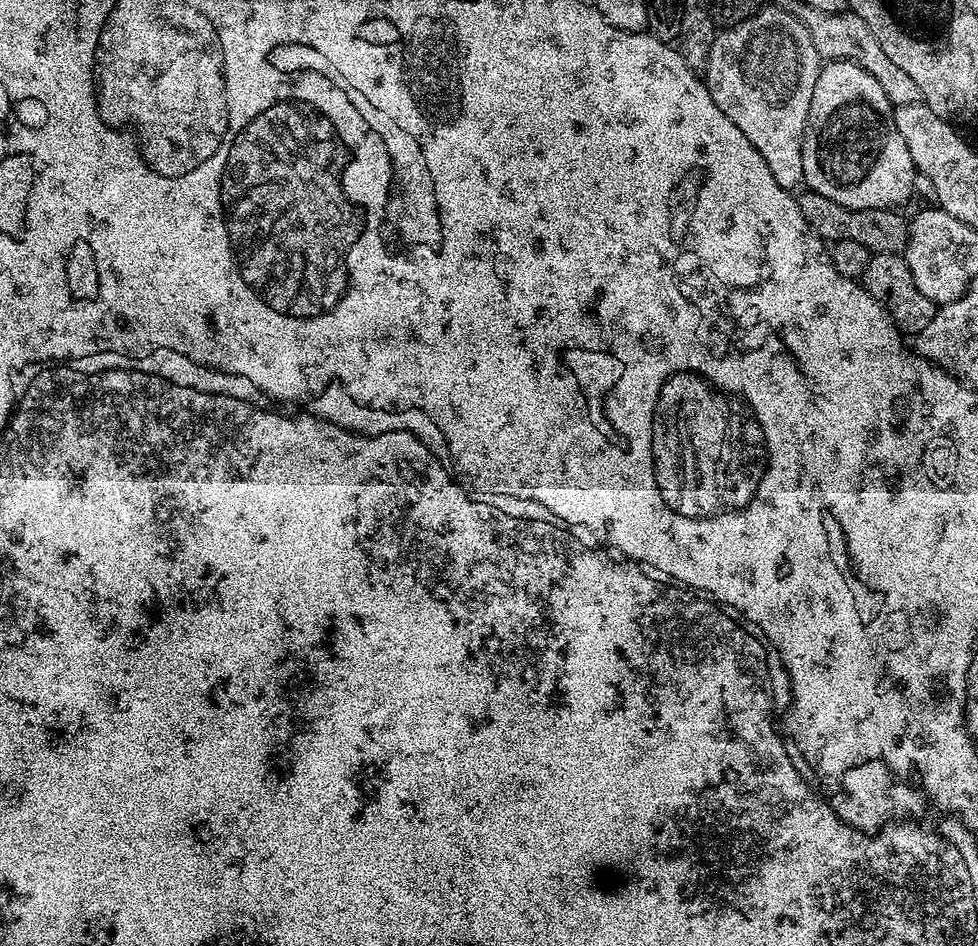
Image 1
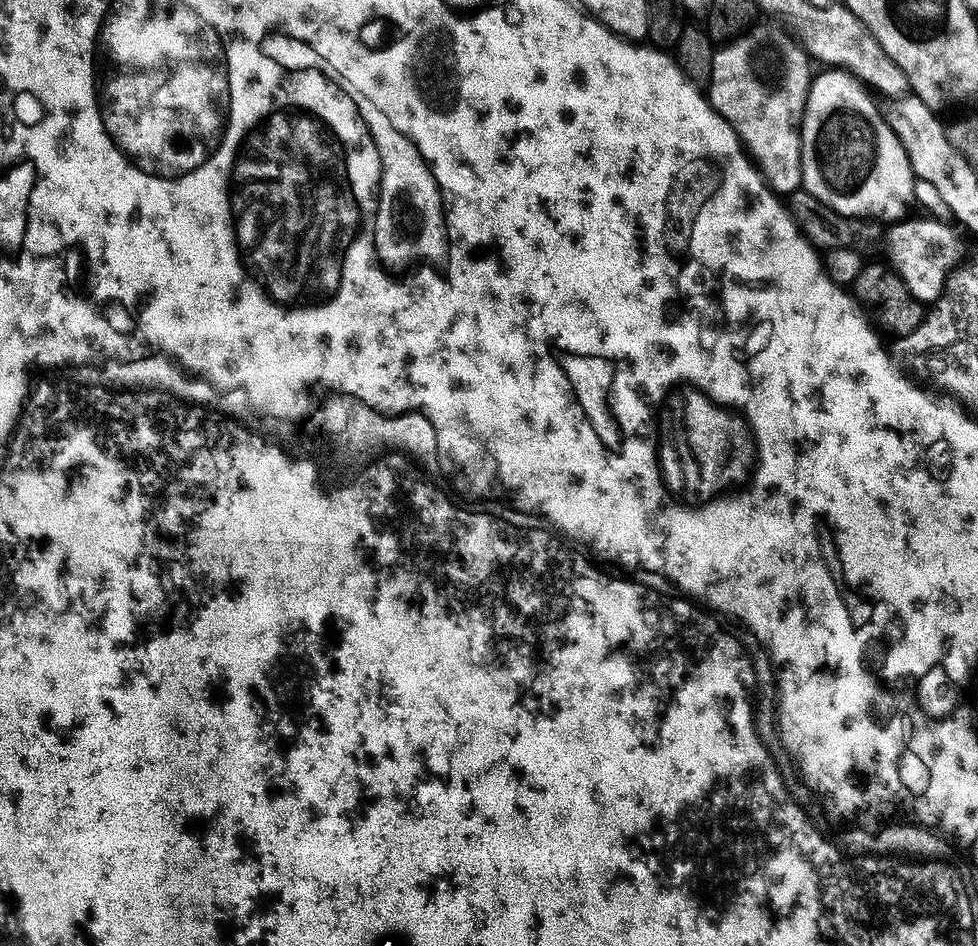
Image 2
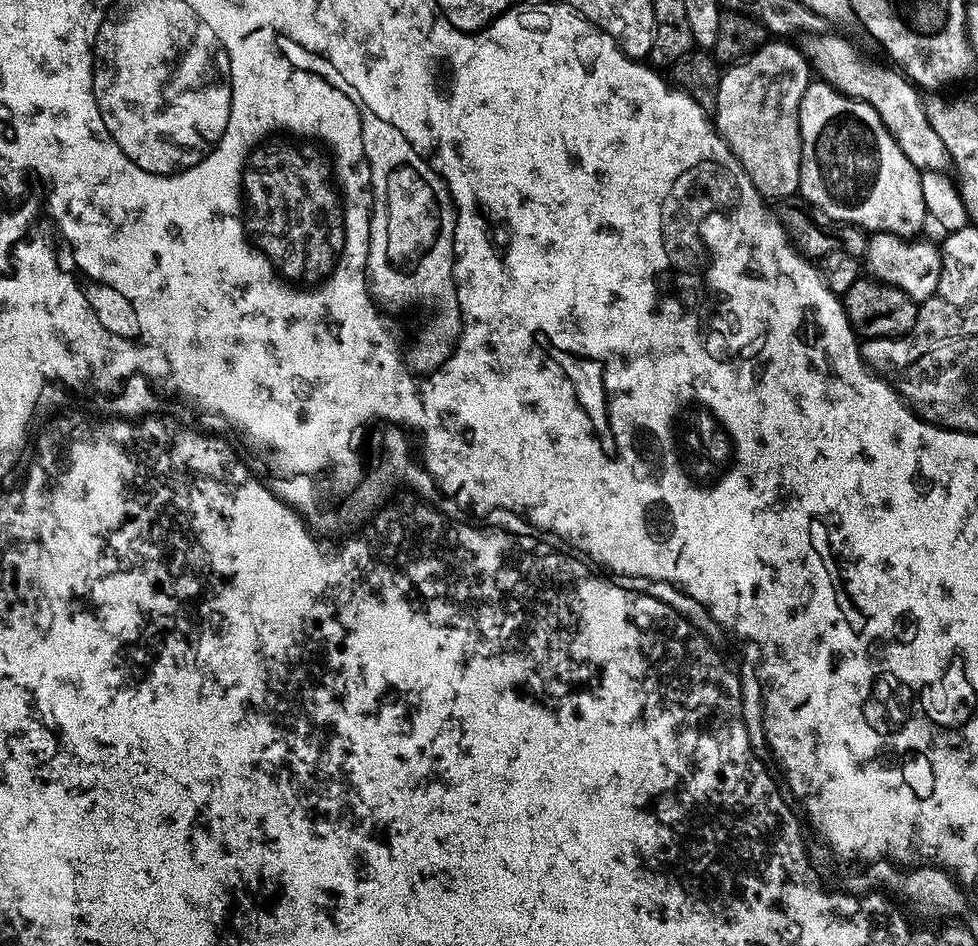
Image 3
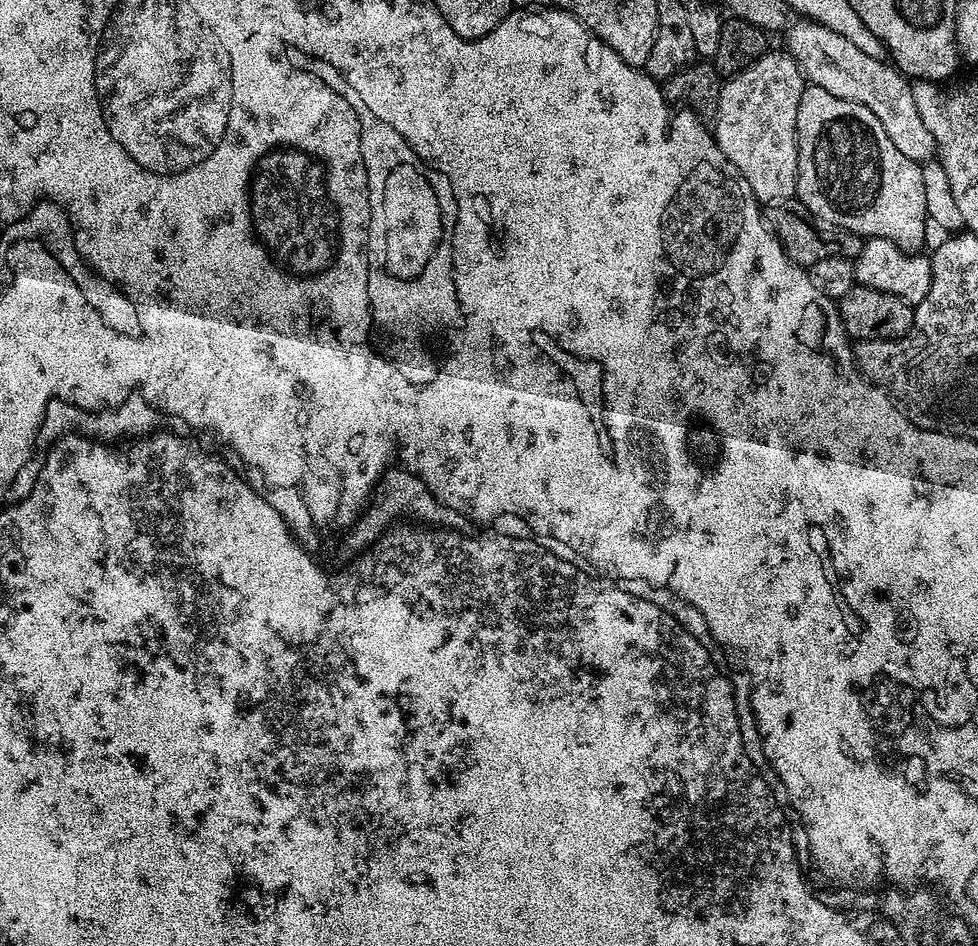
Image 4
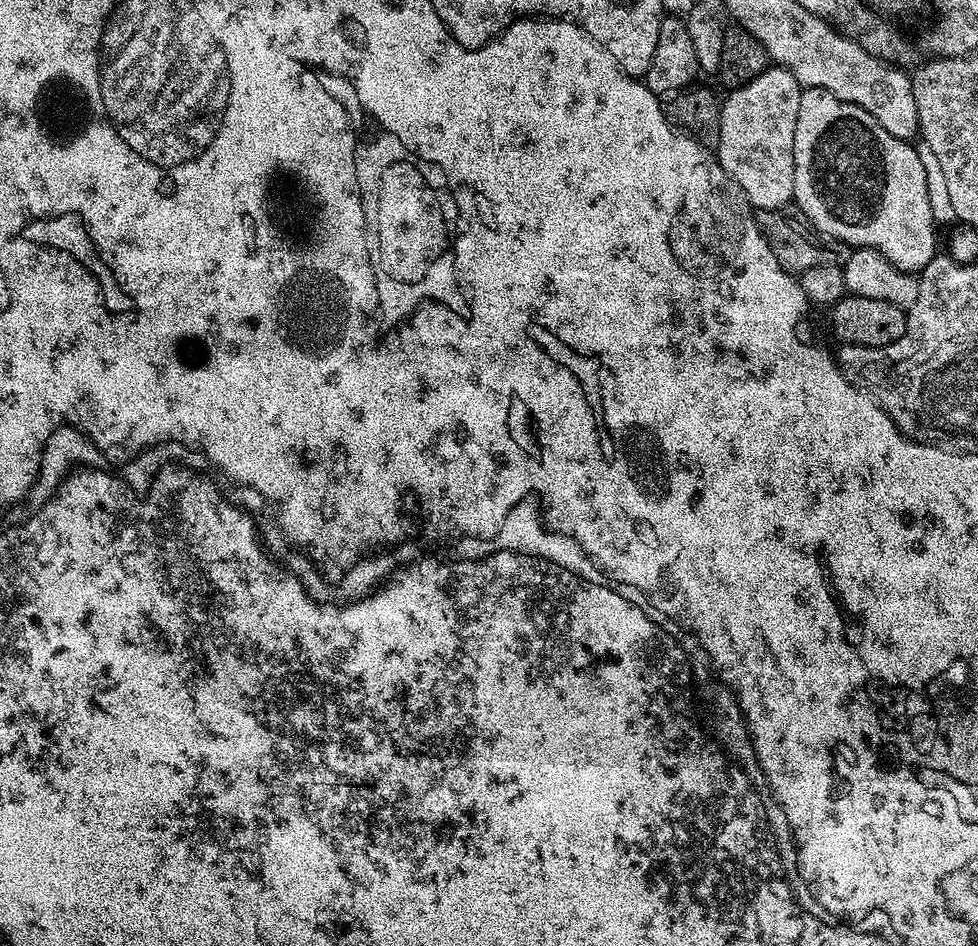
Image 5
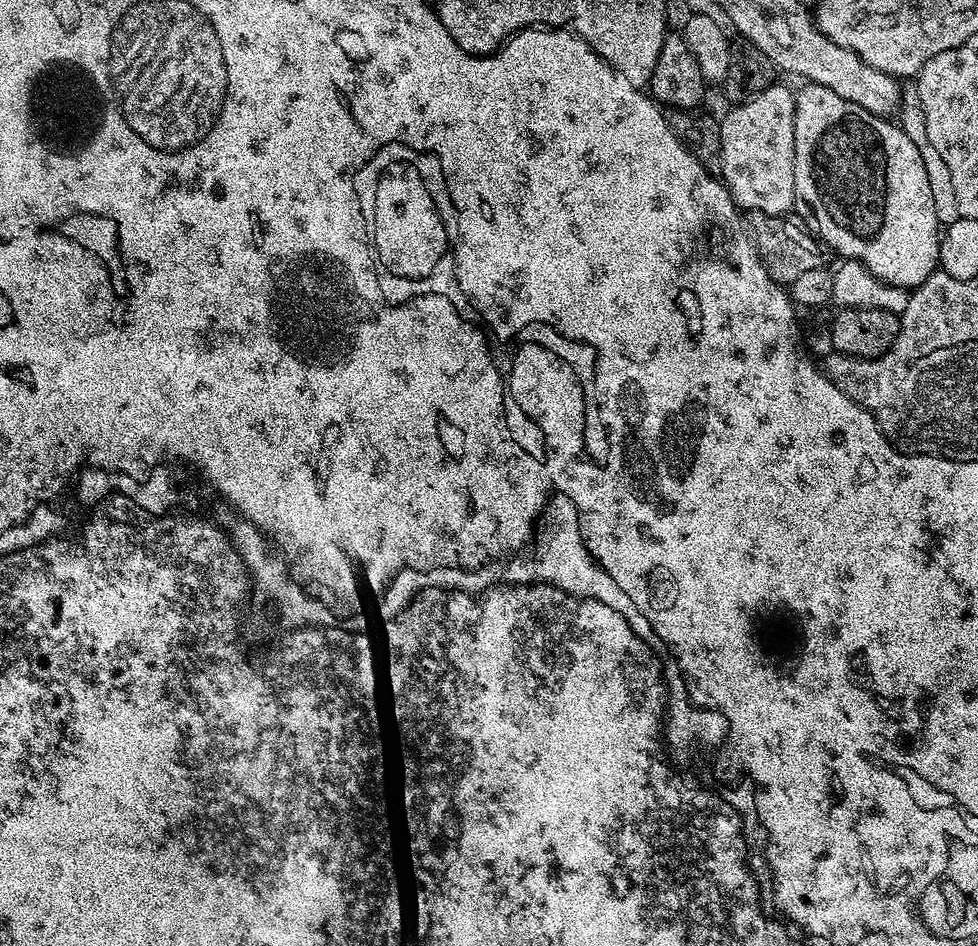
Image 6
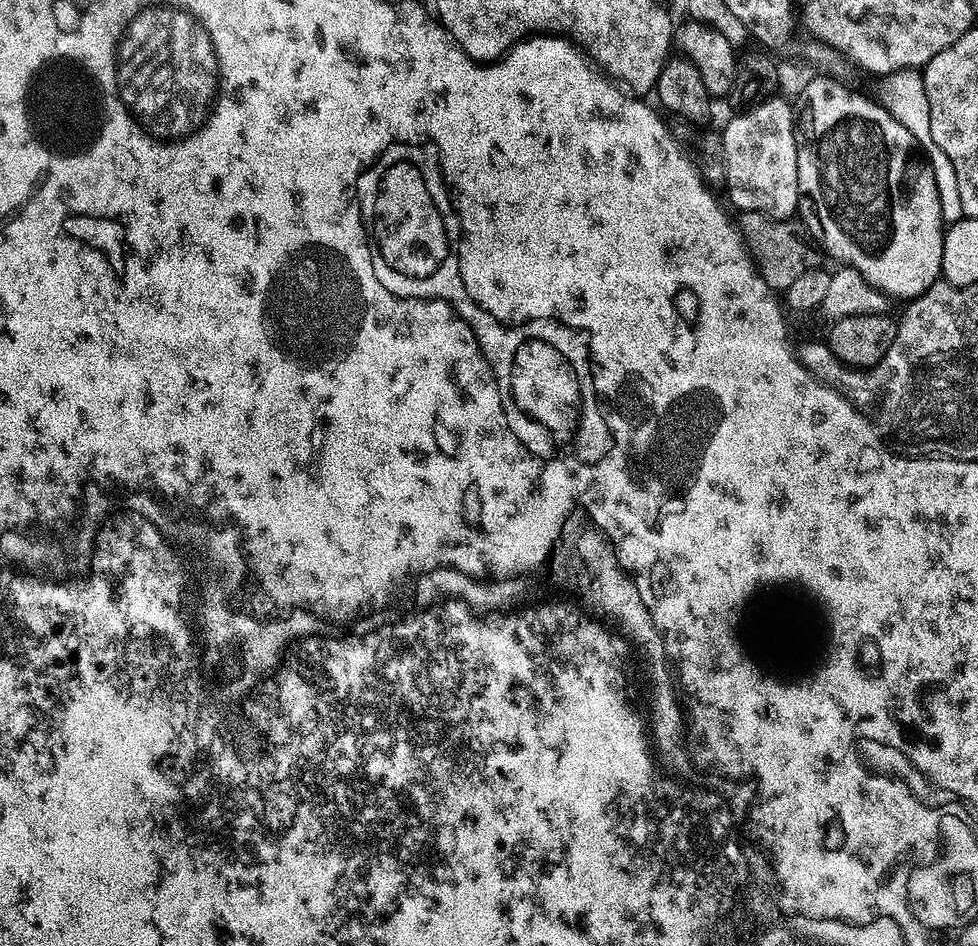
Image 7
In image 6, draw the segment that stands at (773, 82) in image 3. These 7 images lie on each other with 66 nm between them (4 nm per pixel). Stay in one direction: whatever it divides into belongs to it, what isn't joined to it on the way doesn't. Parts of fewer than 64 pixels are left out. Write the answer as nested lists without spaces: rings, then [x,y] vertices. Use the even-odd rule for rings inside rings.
[[[774,82],[749,100],[739,101],[720,120],[722,162],[720,172],[728,193],[741,209],[782,216],[793,211],[794,122],[796,97],[793,89]]]

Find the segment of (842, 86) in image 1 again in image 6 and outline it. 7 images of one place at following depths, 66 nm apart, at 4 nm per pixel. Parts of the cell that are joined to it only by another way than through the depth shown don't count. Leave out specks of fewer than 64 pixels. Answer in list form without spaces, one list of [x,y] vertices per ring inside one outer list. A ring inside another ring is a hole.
[[[808,82],[803,85],[801,92],[795,93],[796,121],[794,122],[794,194],[796,203],[794,212],[802,221],[805,228],[820,241],[825,249],[837,252],[837,257],[846,260],[857,260],[870,270],[882,282],[893,284],[905,290],[911,290],[926,282],[932,272],[937,271],[940,262],[940,237],[942,225],[938,214],[934,210],[934,194],[930,192],[930,178],[926,176],[926,162],[922,162],[922,154],[918,150],[915,140],[904,133],[903,127],[891,119],[876,116],[870,110],[854,102],[842,98],[834,90],[822,84]]]

